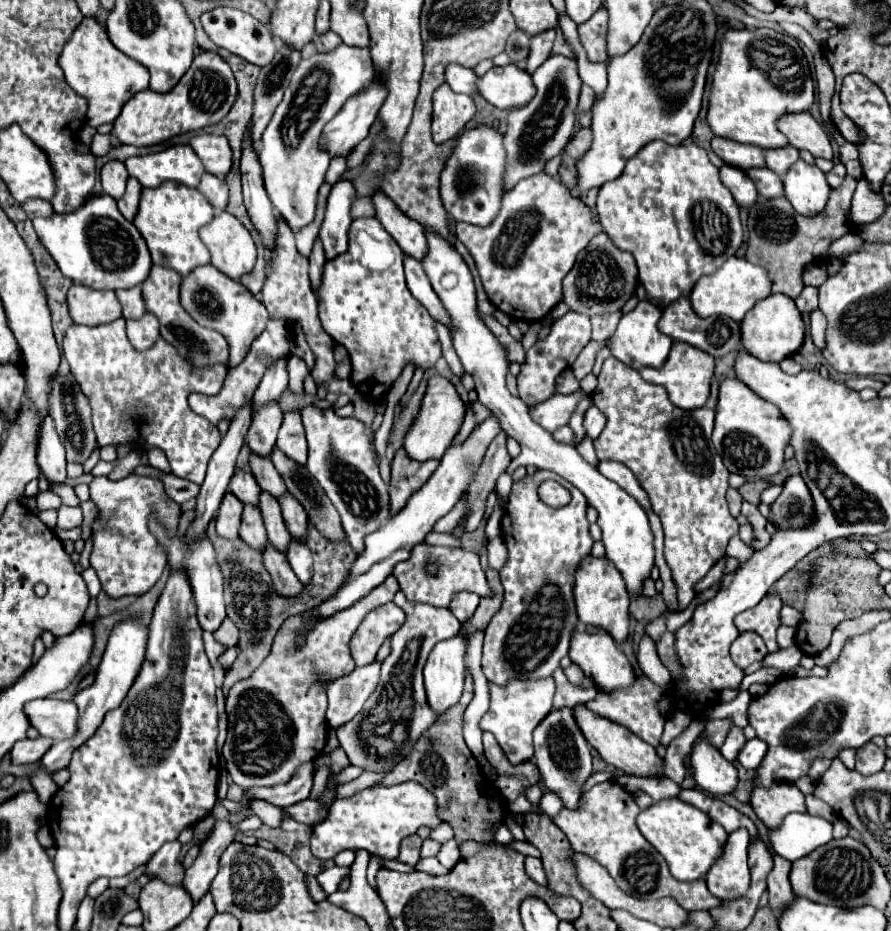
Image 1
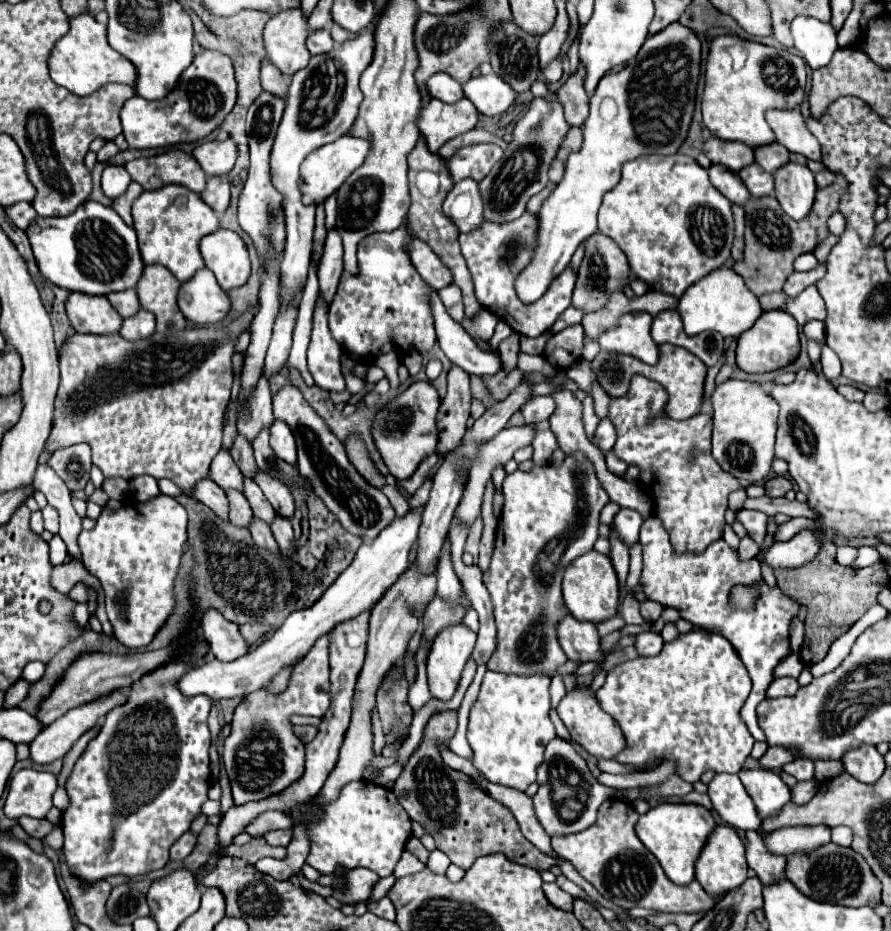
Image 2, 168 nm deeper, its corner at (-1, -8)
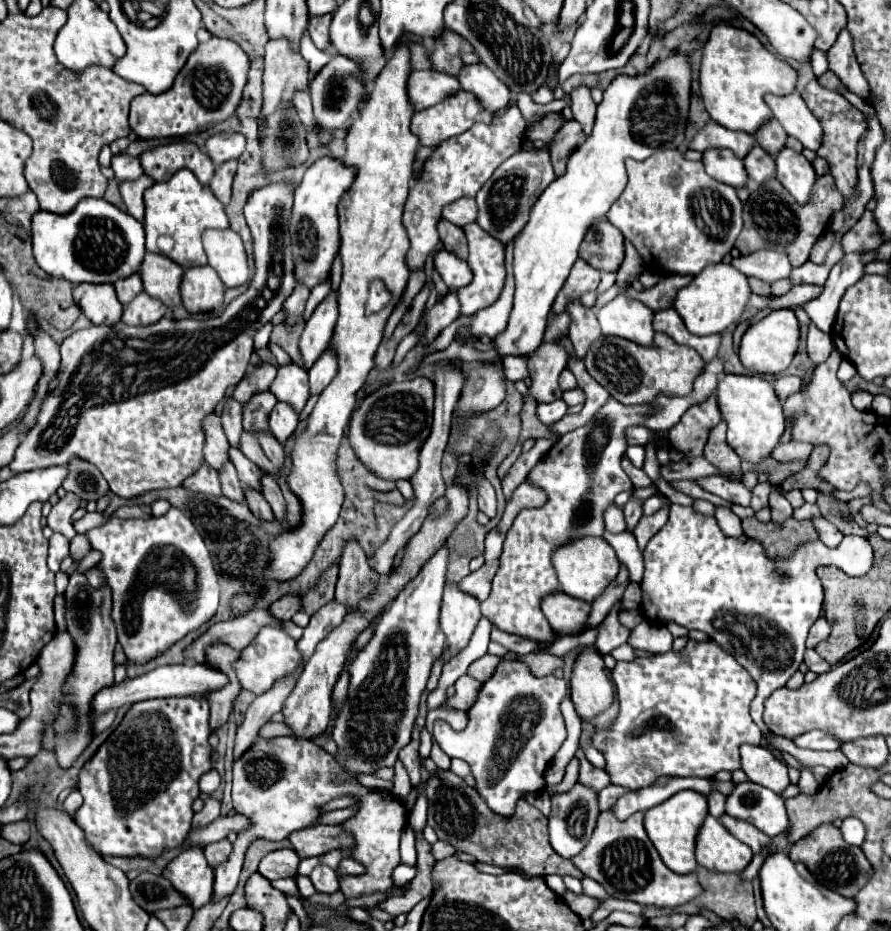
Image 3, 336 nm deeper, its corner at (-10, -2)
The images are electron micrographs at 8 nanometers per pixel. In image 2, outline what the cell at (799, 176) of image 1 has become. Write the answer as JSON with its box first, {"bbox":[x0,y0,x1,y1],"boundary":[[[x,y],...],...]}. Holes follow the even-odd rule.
{"bbox":[774,162,816,220],"boundary":[[[788,162],[774,172],[774,196],[794,220],[802,220],[810,212],[816,190],[814,174],[802,164]]]}

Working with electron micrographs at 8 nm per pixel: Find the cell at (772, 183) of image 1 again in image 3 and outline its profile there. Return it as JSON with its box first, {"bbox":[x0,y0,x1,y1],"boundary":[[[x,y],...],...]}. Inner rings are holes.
{"bbox":[743,146,775,184],"boundary":[[[755,146],[755,150],[751,150],[751,154],[743,158],[743,162],[749,178],[757,184],[765,184],[767,180],[775,178],[775,158],[761,150],[761,146]]]}

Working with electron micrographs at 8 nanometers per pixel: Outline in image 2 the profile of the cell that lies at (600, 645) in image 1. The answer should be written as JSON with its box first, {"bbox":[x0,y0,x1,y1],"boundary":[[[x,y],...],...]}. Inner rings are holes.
{"bbox":[558,616,604,662],"boundary":[[[564,616],[558,622],[558,642],[566,656],[576,662],[602,662],[604,652],[600,650],[600,636],[596,624],[578,622],[574,616]]]}

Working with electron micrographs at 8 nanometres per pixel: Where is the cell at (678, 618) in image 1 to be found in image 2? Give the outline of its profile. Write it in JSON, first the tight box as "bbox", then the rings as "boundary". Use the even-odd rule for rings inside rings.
{"bbox":[640,600,664,624],"boundary":[[[644,600],[644,602],[640,604],[640,614],[642,614],[644,620],[650,622],[650,624],[660,618],[662,610],[664,610],[664,608],[662,608],[658,602],[652,602],[652,600]]]}

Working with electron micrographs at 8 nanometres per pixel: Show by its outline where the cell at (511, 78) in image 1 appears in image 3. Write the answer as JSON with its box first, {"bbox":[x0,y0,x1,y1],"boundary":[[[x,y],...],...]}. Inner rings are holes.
{"bbox":[457,64,511,112],"boundary":[[[485,64],[463,66],[463,74],[459,74],[457,80],[461,82],[461,88],[473,92],[489,112],[505,110],[511,102],[511,90],[503,86],[503,82]]]}

